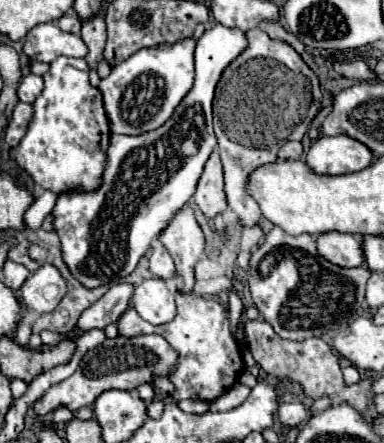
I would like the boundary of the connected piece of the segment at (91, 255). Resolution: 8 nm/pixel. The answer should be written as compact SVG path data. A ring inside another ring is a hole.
M214 24L196 44L196 78L176 114L160 130L124 136L112 134L104 182L96 192L68 192L58 196L52 210L54 232L62 244L62 260L84 288L98 288L126 278L148 252L150 242L166 228L172 214L194 194L204 162L216 148L212 130L212 100L222 72L248 46L246 32ZM184 142L196 142L196 154L184 154Z

